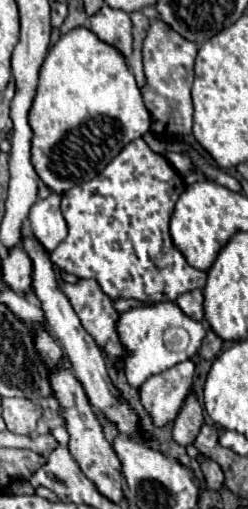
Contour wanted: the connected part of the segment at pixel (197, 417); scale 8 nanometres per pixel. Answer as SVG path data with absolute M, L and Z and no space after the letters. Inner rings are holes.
M189 395L185 405L181 407L177 419L175 419L175 427L173 427L173 439L179 445L189 445L197 439L197 433L203 425L203 409L197 403L195 395Z

